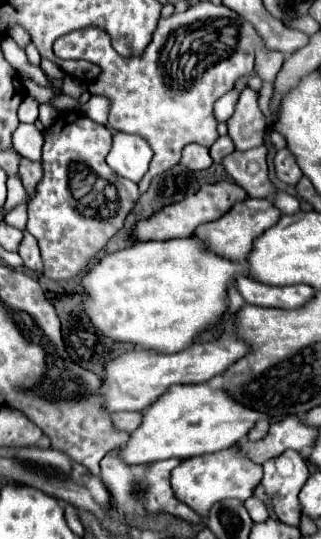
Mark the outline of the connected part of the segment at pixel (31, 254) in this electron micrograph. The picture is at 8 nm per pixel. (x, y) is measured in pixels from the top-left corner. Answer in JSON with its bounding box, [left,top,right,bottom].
[19,233,43,271]

